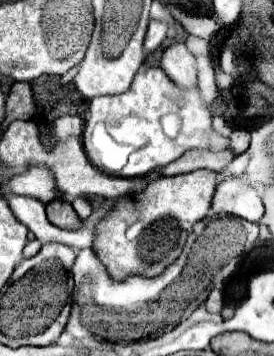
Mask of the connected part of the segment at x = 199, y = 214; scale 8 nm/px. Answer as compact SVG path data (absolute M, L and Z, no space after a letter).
M194 170L188 174L156 178L144 192L122 196L116 204L116 212L100 224L94 244L98 260L118 282L134 274L146 278L160 276L180 256L192 226L206 218L214 192L214 172Z

